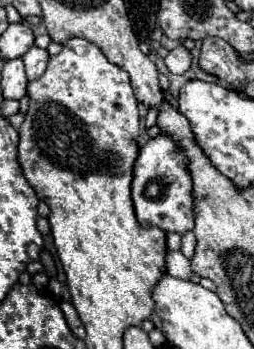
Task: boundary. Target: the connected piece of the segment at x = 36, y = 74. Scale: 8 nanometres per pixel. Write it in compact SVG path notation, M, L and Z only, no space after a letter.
M31 47L25 55L25 69L27 69L27 79L29 81L35 81L39 79L45 69L47 69L47 61L49 61L49 53L45 49L39 49L39 47Z

